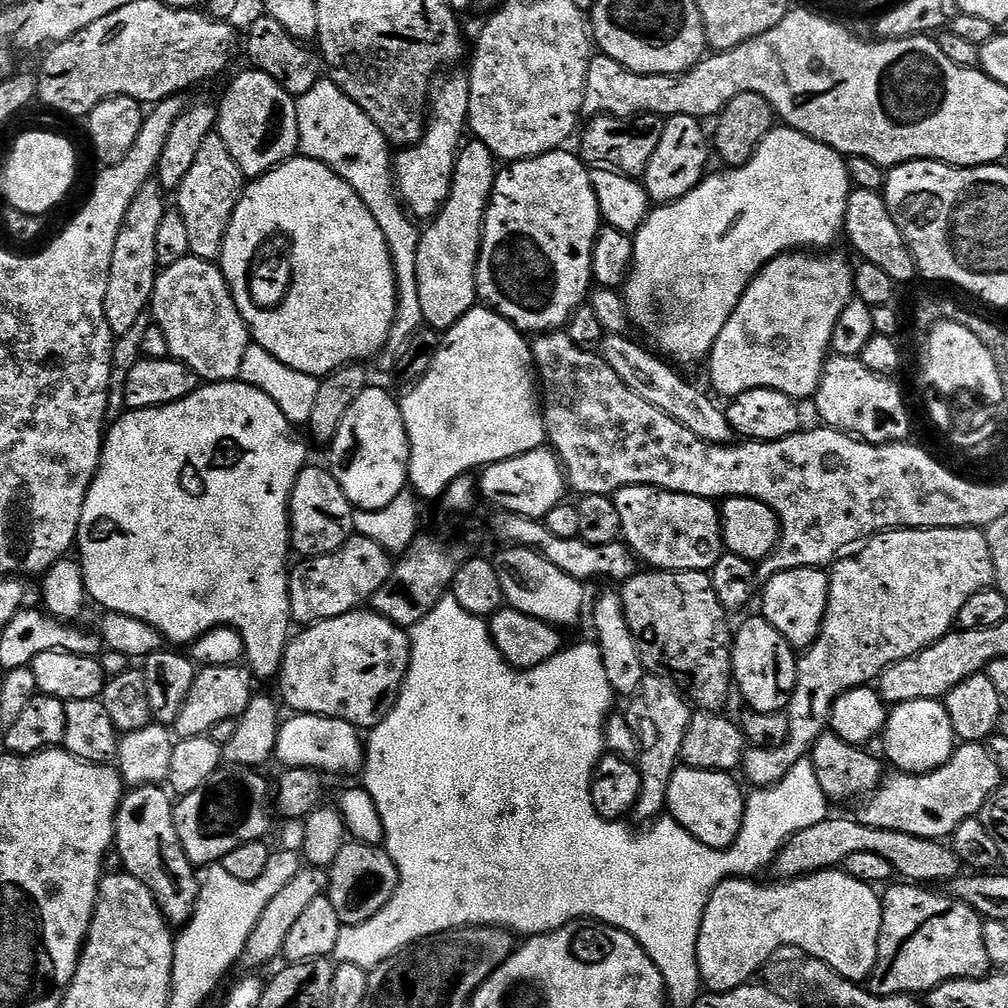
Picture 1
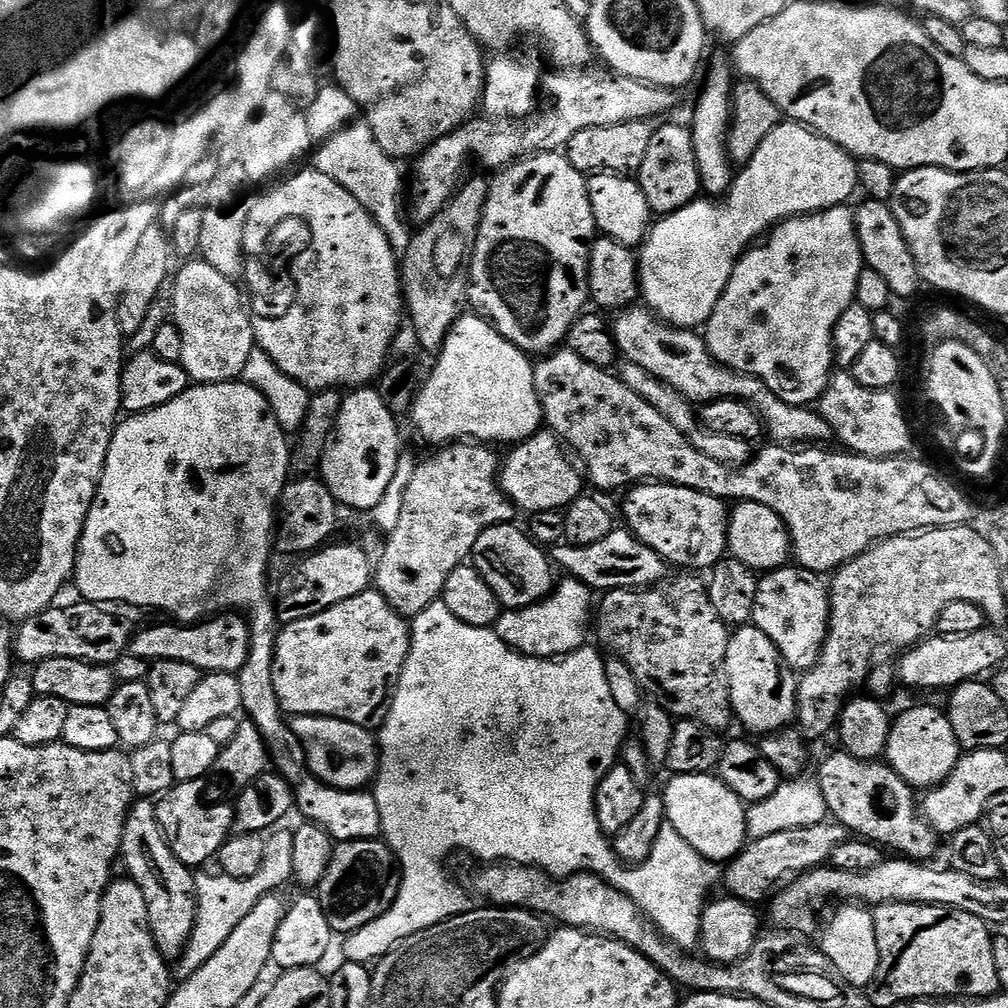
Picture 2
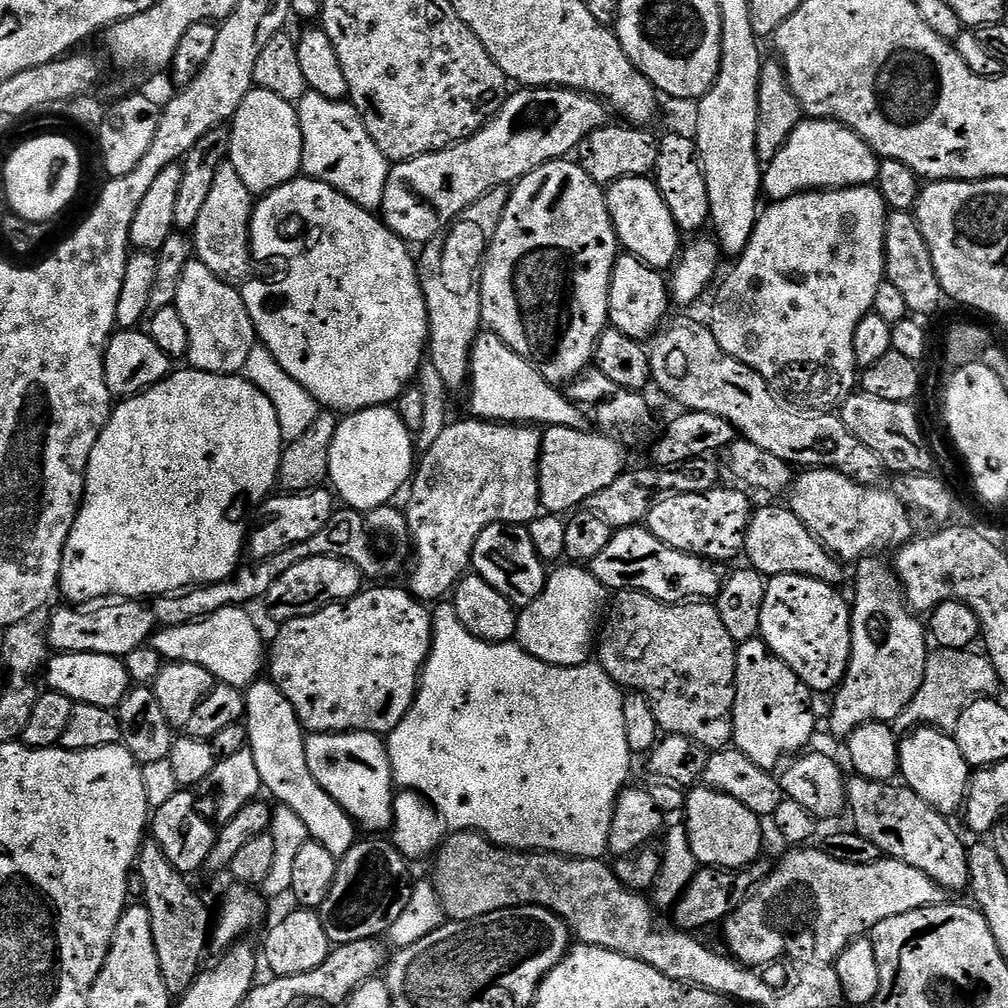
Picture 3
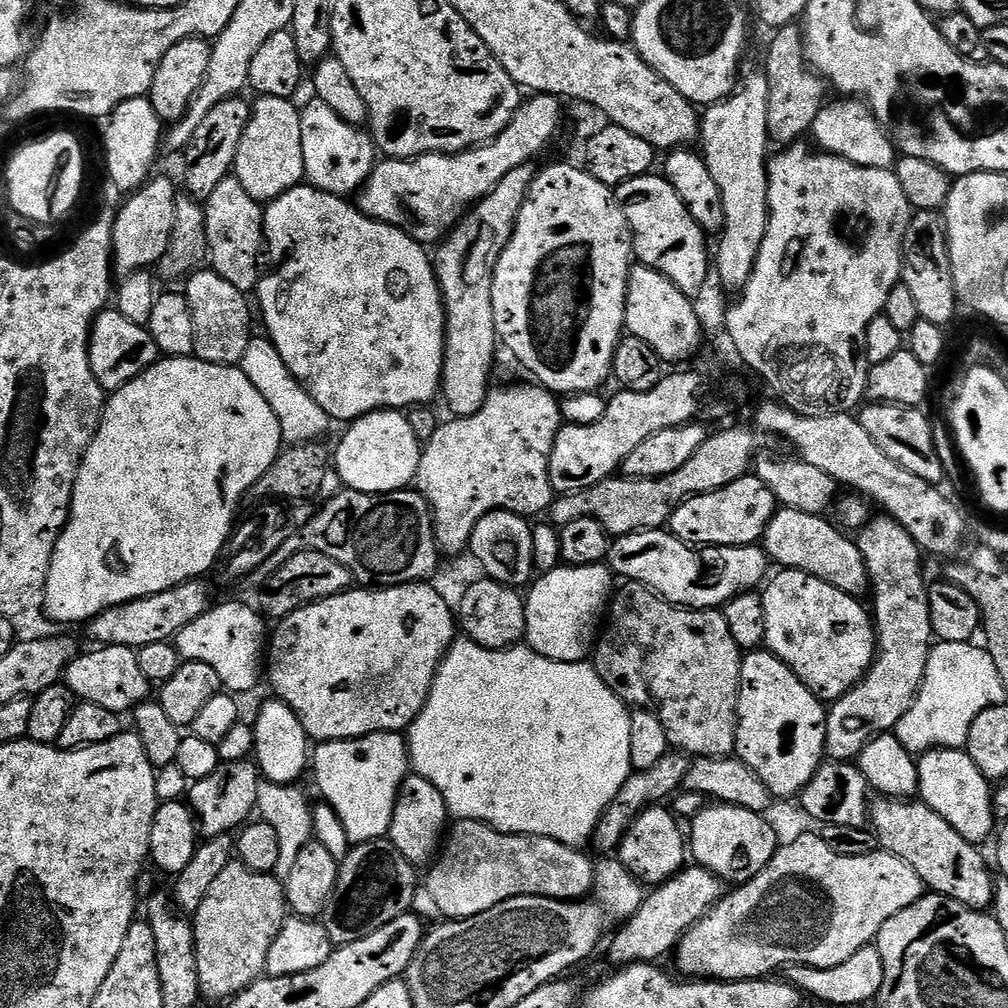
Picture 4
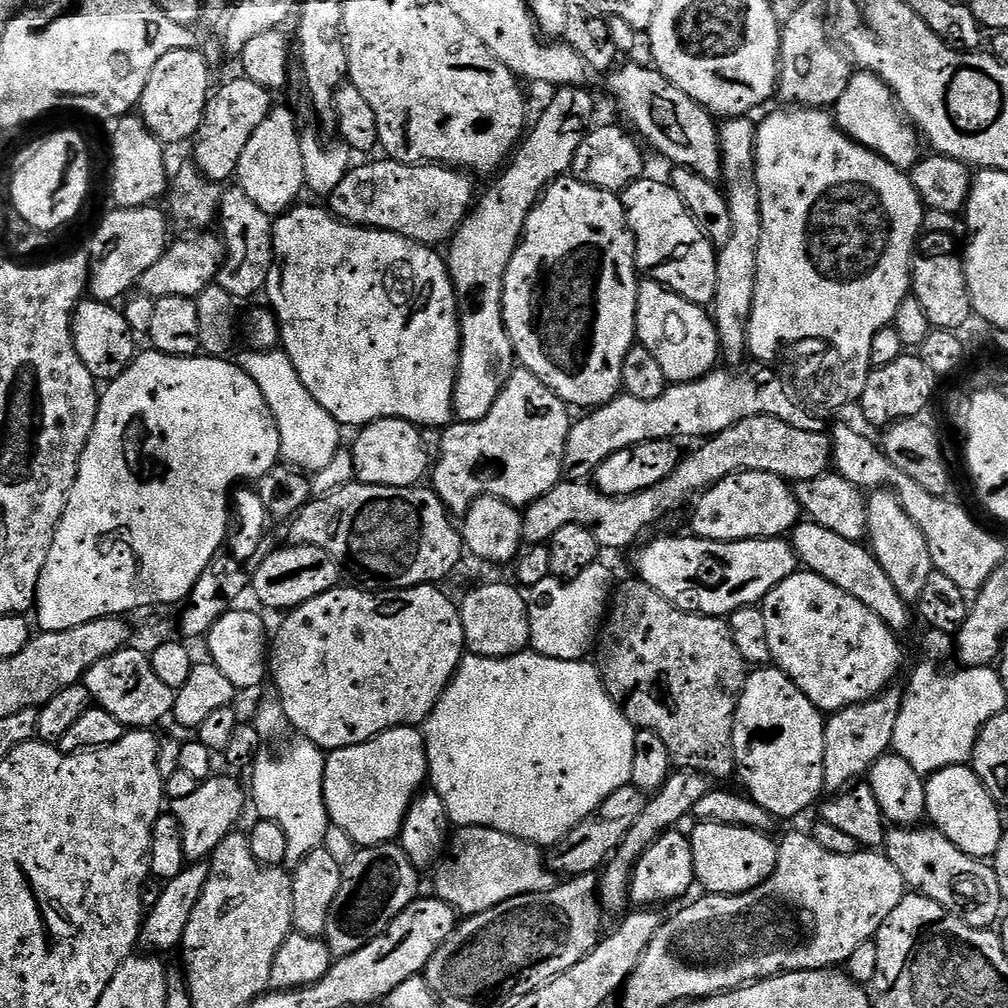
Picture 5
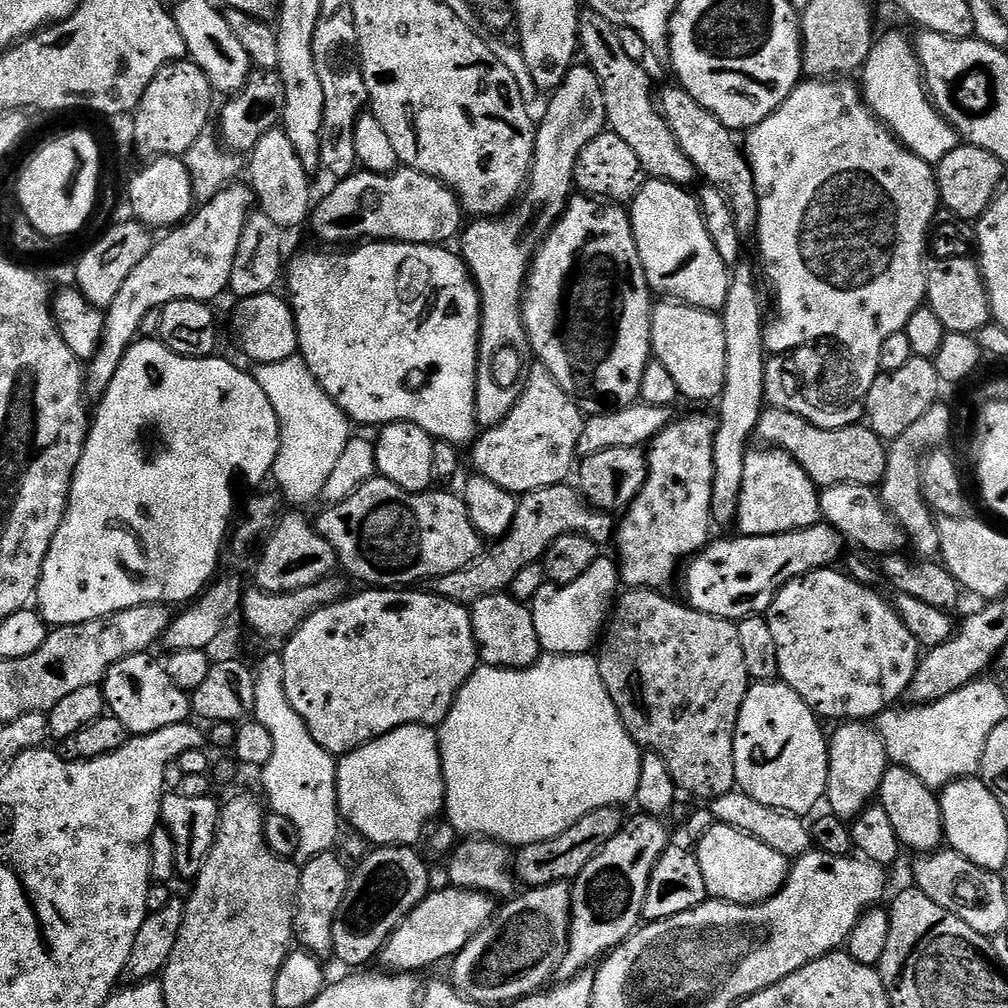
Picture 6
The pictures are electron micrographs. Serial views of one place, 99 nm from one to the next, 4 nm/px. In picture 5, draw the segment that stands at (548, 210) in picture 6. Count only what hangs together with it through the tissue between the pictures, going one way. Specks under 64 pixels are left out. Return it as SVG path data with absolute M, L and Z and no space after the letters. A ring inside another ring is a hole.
M560 86L544 113L521 139L510 163L495 177L496 185L475 201L467 218L447 245L446 263L460 307L460 364L456 367L456 389L452 414L459 423L478 422L490 414L498 394L506 386L517 363L510 334L504 325L504 275L510 258L520 245L526 218L540 195L560 176L571 173L574 154L586 134L584 123L592 112L592 96L584 86Z

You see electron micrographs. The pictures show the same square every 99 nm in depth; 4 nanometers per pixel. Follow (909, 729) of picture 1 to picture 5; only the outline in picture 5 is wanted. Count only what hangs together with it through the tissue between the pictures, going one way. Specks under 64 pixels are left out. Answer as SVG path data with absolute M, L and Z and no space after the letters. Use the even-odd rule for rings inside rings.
M959 764L946 770L938 770L933 776L927 777L924 789L926 816L931 827L950 838L950 842L954 842L954 846L958 846L962 854L970 854L974 859L983 861L995 857L1006 834L1006 828L1000 821L1002 808L988 793L986 786L982 786L978 774L971 767Z

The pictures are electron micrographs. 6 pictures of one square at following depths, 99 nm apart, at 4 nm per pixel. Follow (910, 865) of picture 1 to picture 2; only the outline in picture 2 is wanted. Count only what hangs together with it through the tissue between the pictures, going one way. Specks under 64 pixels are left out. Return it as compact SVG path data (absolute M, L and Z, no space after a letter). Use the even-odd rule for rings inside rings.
M835 822L798 826L794 830L766 834L766 838L752 840L740 851L739 856L731 860L722 874L723 887L728 887L727 895L731 899L759 905L759 900L767 901L783 888L789 888L799 876L825 867L831 861L834 850L838 850L838 846L849 838L848 829Z

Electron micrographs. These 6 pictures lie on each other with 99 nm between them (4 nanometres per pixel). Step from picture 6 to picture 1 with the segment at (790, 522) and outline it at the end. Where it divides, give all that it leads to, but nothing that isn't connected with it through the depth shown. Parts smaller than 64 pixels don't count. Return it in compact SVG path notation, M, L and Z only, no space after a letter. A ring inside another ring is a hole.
M649 484L621 488L614 499L618 515L622 517L623 543L632 549L637 561L644 563L645 560L649 569L711 573L718 558L726 551L720 529L720 508L711 500Z

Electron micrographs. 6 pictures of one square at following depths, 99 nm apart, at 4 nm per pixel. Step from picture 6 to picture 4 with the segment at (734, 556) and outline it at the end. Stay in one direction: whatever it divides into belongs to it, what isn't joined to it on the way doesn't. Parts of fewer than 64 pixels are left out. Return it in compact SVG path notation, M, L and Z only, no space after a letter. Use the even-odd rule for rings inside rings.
M658 528L615 537L606 563L617 577L624 576L620 578L644 584L663 600L682 608L698 609L719 609L738 594L759 589L770 569L763 547L751 544L725 548L693 546L679 540L671 531Z

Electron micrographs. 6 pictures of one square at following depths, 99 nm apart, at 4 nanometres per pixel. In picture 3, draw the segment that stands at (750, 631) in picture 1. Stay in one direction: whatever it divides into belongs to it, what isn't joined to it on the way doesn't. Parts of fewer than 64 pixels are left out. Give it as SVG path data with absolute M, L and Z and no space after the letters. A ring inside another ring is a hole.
M763 640L746 641L736 649L732 744L739 752L746 754L750 762L769 770L779 769L789 757L799 753L805 747L803 744L816 732L812 699L813 693L798 678L798 674L778 659Z

